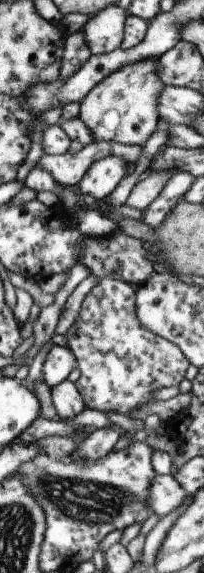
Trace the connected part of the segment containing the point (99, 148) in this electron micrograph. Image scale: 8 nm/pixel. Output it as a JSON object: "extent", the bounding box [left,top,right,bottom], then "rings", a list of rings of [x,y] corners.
{"extent":[35,140,141,188],"rings":[[[93,140],[73,154],[69,154],[67,151],[63,155],[44,154],[35,166],[47,170],[53,180],[62,184],[63,187],[76,188],[78,181],[94,161],[114,155],[120,157],[130,169],[138,160],[140,153],[141,146],[138,145]]]}

